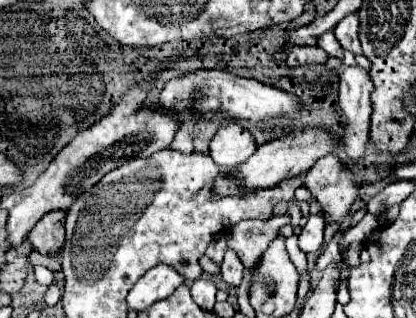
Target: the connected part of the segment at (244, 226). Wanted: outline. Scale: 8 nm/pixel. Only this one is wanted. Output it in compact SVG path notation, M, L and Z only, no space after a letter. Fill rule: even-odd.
M286 215L268 219L268 221L262 221L262 219L240 221L226 235L228 247L232 251L236 251L236 255L240 257L240 261L246 267L252 267L256 263L256 259L260 259L260 253L264 253L264 249L268 247L270 239L276 237L278 227L282 227L286 223L288 223Z

